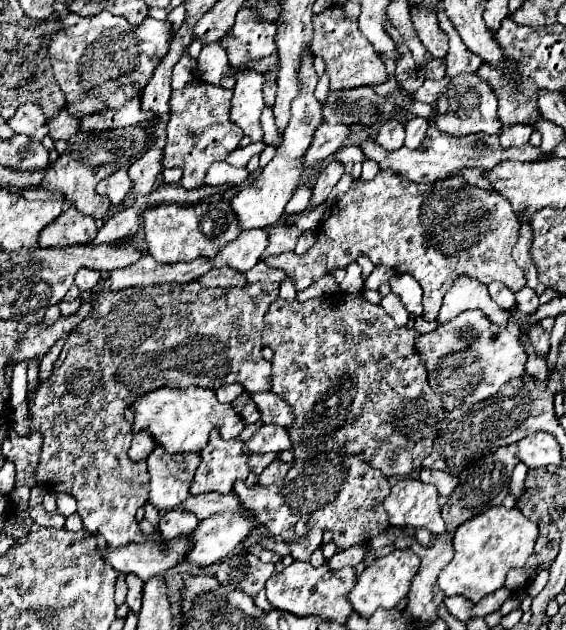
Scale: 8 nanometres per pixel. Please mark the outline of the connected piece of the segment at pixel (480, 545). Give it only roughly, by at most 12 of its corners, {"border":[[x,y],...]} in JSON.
{"border":[[492,507],[462,523],[440,573],[470,601],[504,585],[534,551],[536,525]]}

